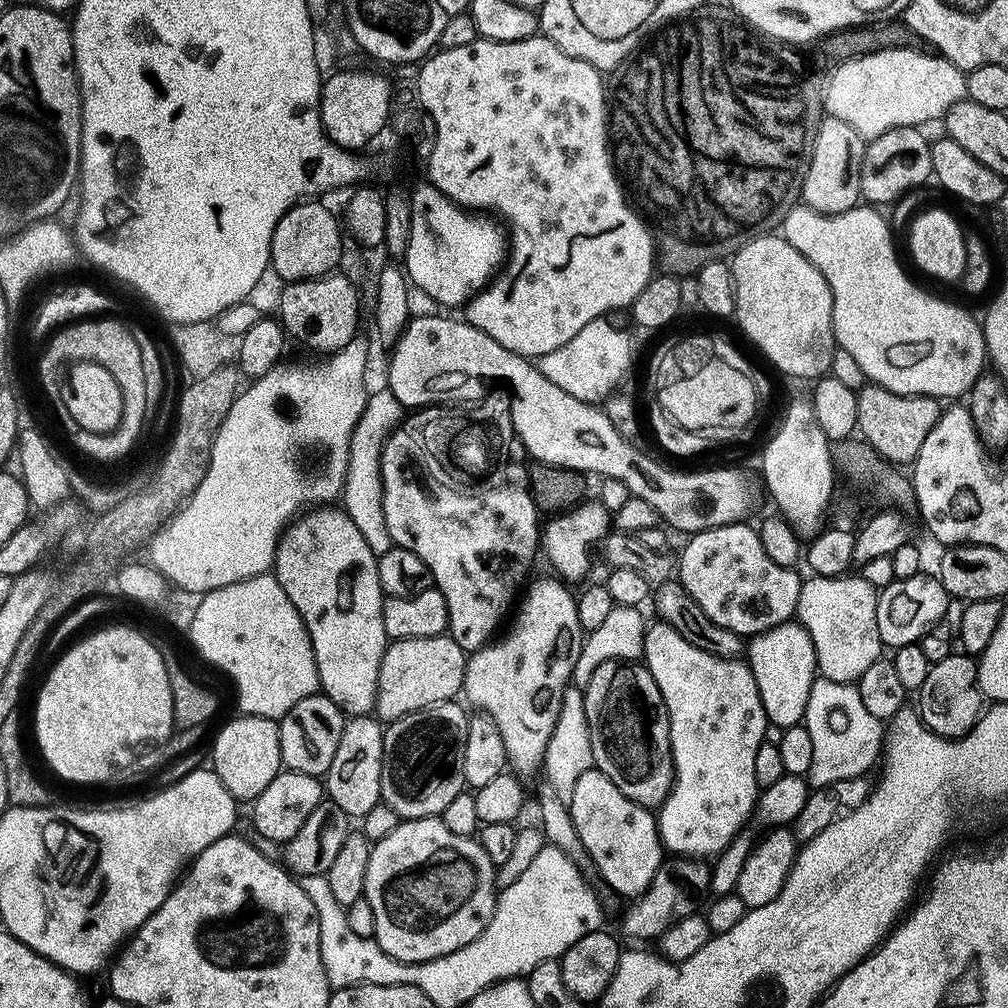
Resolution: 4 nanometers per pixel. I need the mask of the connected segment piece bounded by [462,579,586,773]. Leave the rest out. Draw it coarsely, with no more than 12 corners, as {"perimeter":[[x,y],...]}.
{"perimeter":[[533,579],[463,695],[508,764],[541,767],[586,633],[565,583]]}

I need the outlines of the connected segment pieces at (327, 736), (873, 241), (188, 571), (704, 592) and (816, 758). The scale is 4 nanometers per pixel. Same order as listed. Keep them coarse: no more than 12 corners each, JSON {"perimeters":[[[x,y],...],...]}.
{"perimeters":[[[302,698],[280,717],[280,763],[320,778],[334,762],[345,713]],[[797,206],[837,345],[875,387],[963,397],[983,327],[904,273],[872,206]],[[364,352],[239,393],[150,537],[169,585],[267,573],[344,491]],[[748,522],[689,535],[678,581],[742,638],[789,623],[802,583]],[[818,678],[802,724],[813,789],[863,776],[886,728],[859,687]]]}

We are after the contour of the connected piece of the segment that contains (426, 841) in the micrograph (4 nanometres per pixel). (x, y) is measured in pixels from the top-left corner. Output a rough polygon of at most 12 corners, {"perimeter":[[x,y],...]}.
{"perimeter":[[440,816],[371,845],[374,939],[407,964],[474,942],[496,871]]}

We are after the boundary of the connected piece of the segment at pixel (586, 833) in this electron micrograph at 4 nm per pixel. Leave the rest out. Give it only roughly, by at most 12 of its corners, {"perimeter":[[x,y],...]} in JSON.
{"perimeter":[[606,774],[575,783],[599,879],[635,898],[662,867],[657,819]]}

